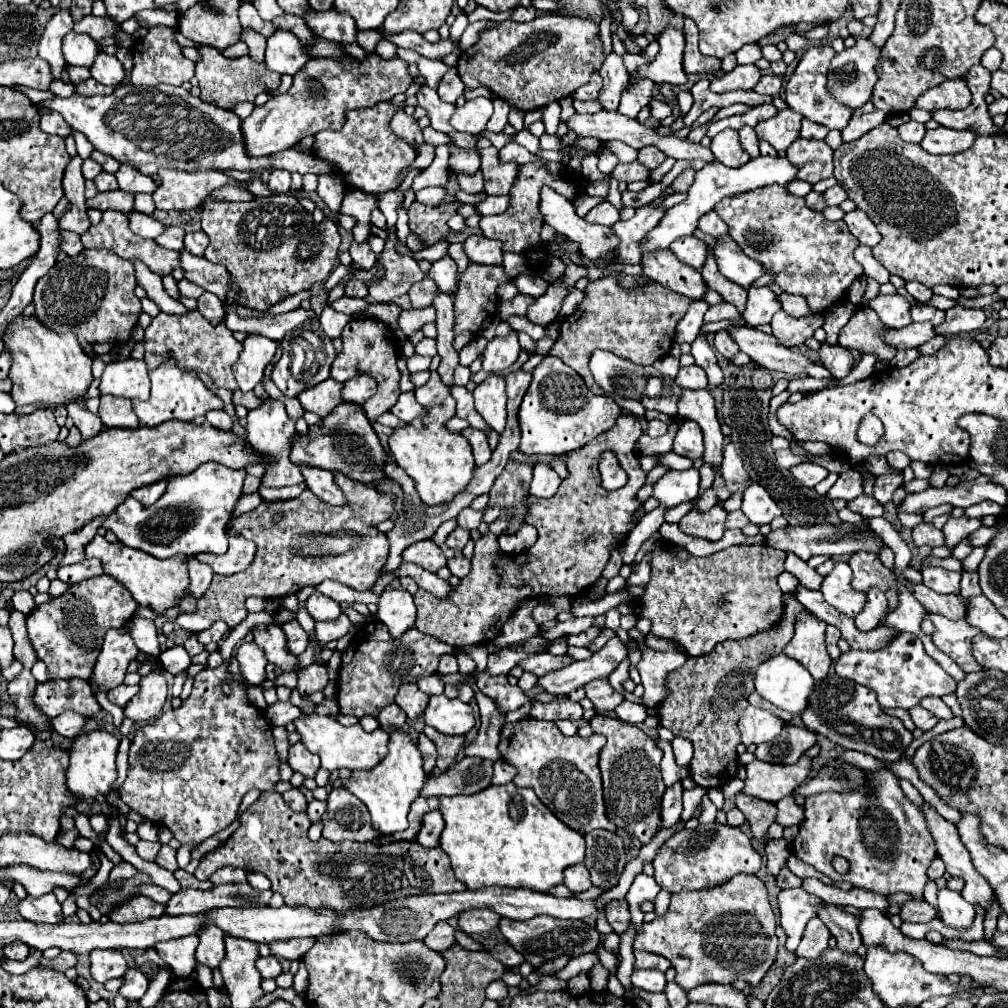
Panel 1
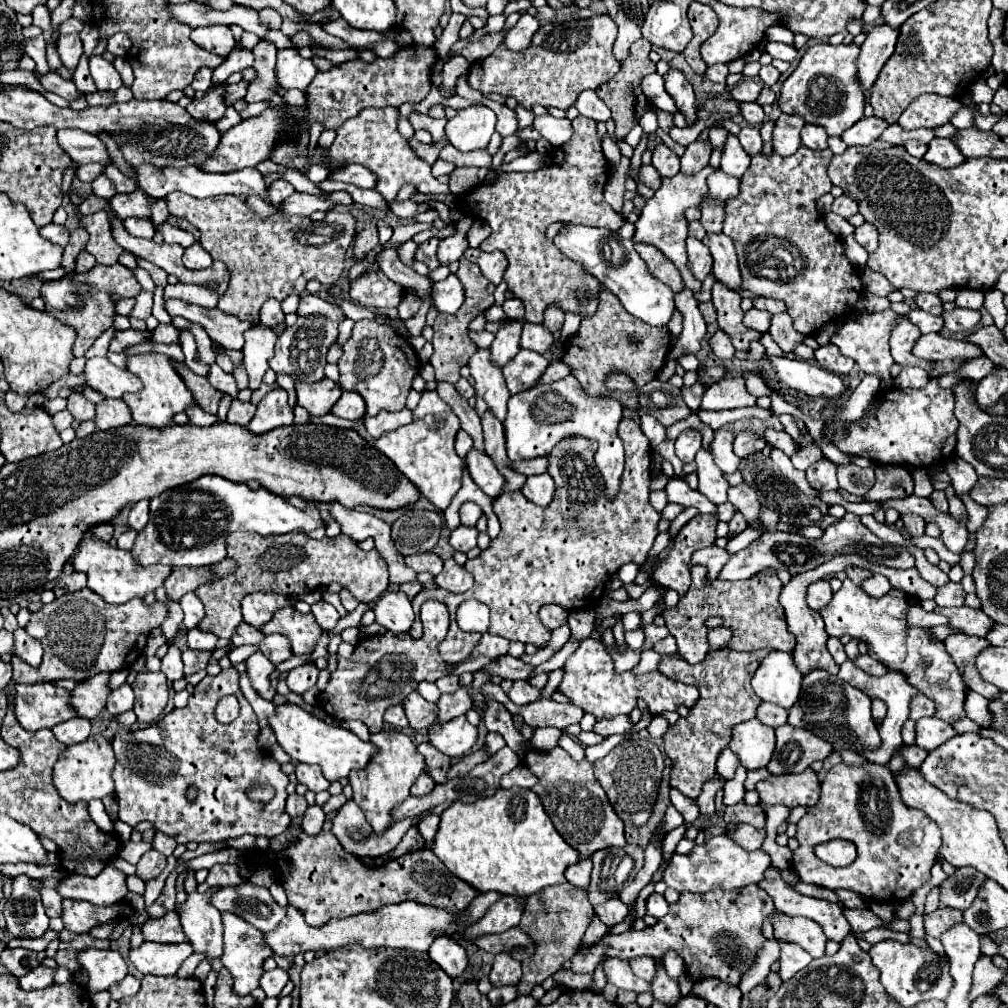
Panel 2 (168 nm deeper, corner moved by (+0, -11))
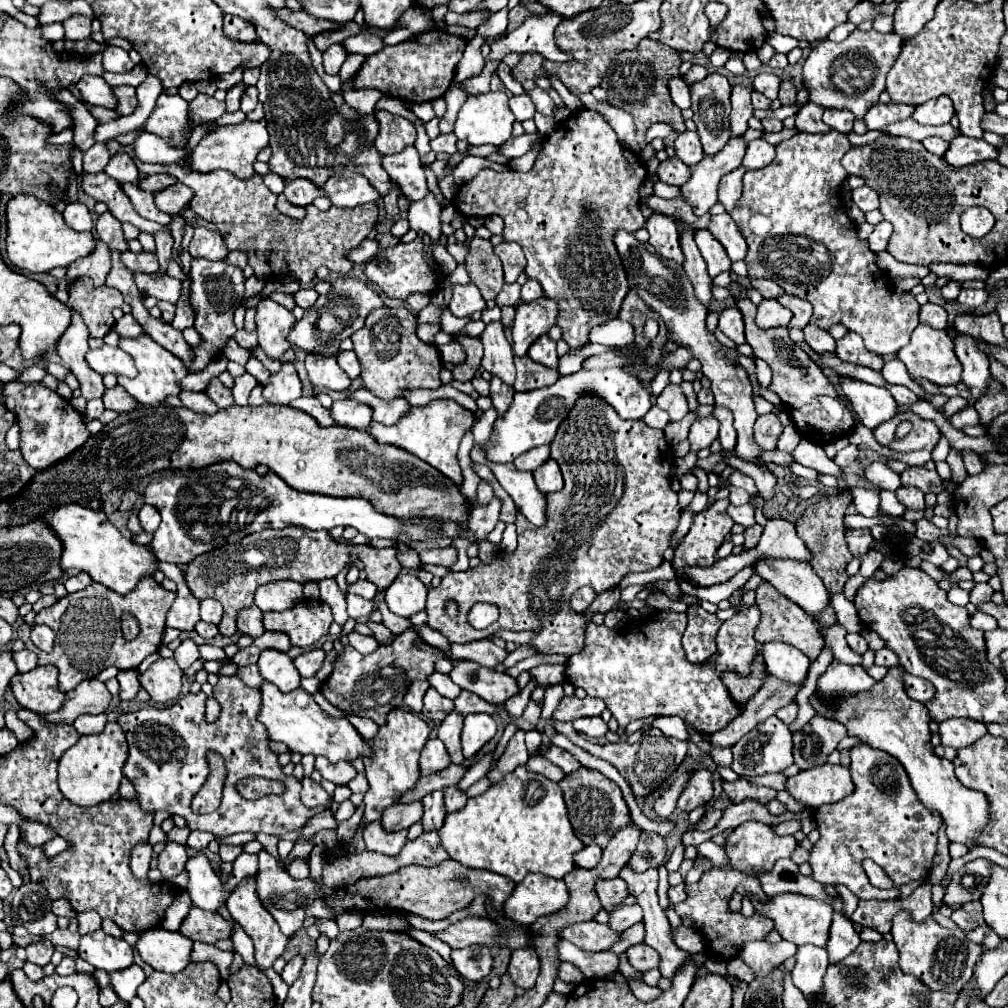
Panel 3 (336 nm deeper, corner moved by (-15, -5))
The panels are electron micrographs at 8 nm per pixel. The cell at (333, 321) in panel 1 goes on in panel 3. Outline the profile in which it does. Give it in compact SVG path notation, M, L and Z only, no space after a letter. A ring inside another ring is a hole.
M342 351L338 357L338 365L348 373L350 379L358 377L360 375L360 365L358 365L358 357L354 351Z

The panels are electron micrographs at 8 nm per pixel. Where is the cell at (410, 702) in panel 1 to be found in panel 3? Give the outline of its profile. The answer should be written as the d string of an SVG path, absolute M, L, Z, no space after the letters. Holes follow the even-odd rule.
M430 687L426 691L426 695L424 695L422 715L428 717L428 719L432 719L432 721L442 721L448 715L448 711L452 711L452 707L454 707L454 703L450 699L442 697L436 689Z

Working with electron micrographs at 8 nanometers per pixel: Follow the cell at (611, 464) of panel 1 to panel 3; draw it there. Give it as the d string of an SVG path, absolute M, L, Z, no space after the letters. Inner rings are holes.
M580 369L578 373L560 377L550 387L544 387L538 391L514 393L514 401L512 401L510 409L506 411L506 415L502 419L498 419L494 423L492 437L486 447L488 459L492 459L496 463L510 463L520 453L526 453L540 445L550 445L562 419L570 413L570 409L574 407L574 401L578 401L582 395L600 397L604 403L612 405L612 409L620 415L620 419L644 417L648 413L648 409L652 407L650 391L634 375L628 375L628 371L624 371L624 369L604 369L604 371Z

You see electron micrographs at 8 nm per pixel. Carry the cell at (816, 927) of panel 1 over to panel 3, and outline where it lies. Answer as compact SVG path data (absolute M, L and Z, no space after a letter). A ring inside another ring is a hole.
M784 893L784 895L776 895L772 897L768 903L758 903L756 899L752 899L752 895L748 895L754 909L766 917L770 917L776 925L774 929L780 931L782 939L786 941L792 941L796 945L806 945L806 943L812 943L812 945L818 945L818 947L826 947L828 943L828 937L830 937L830 925L832 925L832 915L834 911L826 905L826 903L820 903L816 899L808 899L804 895L792 895L792 893Z

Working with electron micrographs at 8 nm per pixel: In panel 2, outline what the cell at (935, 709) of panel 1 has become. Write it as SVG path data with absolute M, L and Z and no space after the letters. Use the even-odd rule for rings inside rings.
M917 695L917 697L913 697L913 705L909 705L909 713L911 713L913 721L917 721L921 717L933 717L935 703L925 695Z

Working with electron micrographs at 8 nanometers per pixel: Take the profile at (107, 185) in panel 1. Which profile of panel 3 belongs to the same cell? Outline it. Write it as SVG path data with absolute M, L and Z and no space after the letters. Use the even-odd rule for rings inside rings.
M116 155L116 159L110 159L108 167L104 169L106 175L116 179L118 183L132 183L138 181L138 169L128 155Z

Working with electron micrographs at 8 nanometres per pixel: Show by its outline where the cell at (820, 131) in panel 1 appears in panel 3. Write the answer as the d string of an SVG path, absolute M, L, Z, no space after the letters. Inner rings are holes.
M824 111L824 123L828 125L828 127L832 127L832 129L836 129L836 131L840 131L840 133L850 133L852 131L852 123L854 123L854 119L852 119L852 113L850 111Z

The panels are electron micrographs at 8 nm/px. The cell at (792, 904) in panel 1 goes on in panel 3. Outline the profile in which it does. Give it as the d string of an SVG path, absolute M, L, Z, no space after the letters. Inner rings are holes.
M802 945L794 957L796 967L792 969L792 981L804 993L804 997L812 1001L822 987L822 975L828 967L828 951L816 945Z

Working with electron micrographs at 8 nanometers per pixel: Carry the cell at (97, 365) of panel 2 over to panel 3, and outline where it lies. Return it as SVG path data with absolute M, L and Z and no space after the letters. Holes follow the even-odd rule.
M104 345L100 349L90 349L86 355L88 365L98 371L100 375L126 375L126 377L136 377L138 369L132 363L132 357L128 353L124 353L122 349Z

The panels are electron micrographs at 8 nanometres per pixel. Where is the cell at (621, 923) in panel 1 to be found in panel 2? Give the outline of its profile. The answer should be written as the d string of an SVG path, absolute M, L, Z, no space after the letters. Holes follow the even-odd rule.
M617 897L605 901L603 905L597 905L597 909L595 909L595 915L597 915L607 927L613 927L613 925L621 923L627 913L629 913L629 909L627 909L625 903L621 903Z

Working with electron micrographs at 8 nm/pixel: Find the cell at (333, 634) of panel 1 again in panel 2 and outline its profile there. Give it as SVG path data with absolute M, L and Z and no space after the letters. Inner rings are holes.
M283 607L273 615L269 623L261 627L261 633L285 635L291 643L293 655L305 655L315 649L323 629L317 625L313 613L303 615L295 607Z

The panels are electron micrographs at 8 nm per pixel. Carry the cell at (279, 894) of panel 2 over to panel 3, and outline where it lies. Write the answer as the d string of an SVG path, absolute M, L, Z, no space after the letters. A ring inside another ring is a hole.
M294 861L292 865L288 865L288 873L290 873L290 877L294 877L294 879L302 879L302 877L308 877L308 861Z

